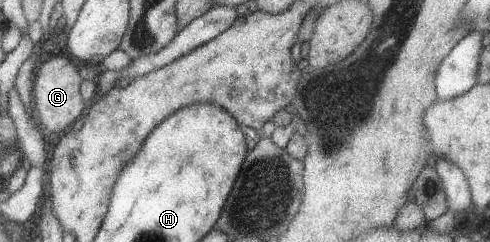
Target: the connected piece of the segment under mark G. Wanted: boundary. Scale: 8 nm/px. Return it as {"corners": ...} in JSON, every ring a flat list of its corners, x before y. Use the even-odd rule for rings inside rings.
{"corners":[[52,57,44,60,35,69,32,98,37,109,37,125,47,134,61,135,72,126,83,111,84,100,79,95,79,72,75,69,75,62,71,58]]}

